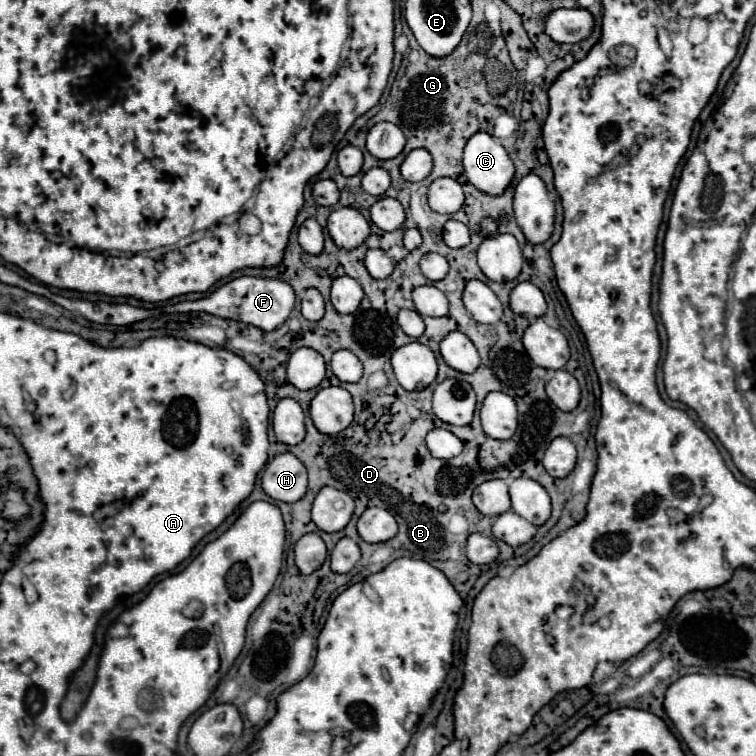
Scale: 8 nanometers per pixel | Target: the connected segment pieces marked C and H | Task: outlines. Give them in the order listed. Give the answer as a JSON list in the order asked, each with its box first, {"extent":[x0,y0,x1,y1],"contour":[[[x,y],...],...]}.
[{"extent":[463,131,515,195],"contour":[[[483,131],[475,133],[467,141],[463,165],[467,181],[471,181],[471,185],[487,195],[503,195],[515,175],[513,161],[505,147]]]},{"extent":[263,453,307,501],"contour":[[[293,453],[277,455],[263,469],[263,489],[275,501],[299,501],[307,493],[305,465]]]}]

